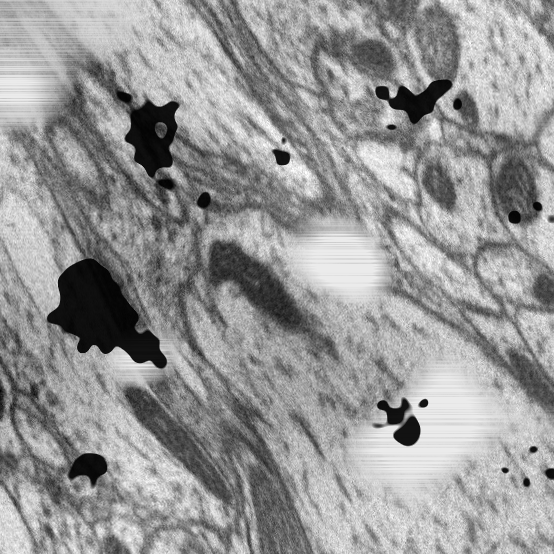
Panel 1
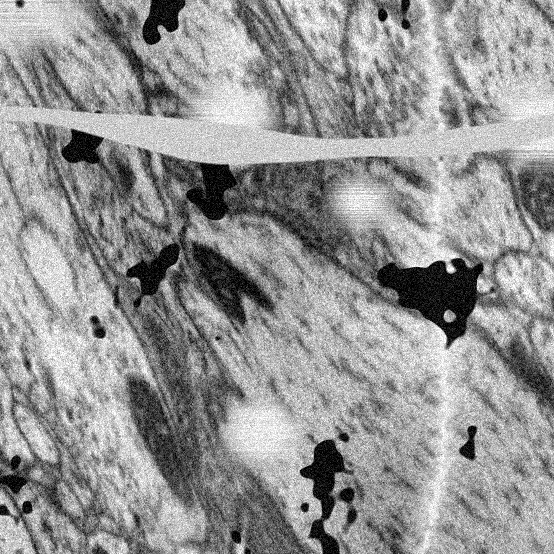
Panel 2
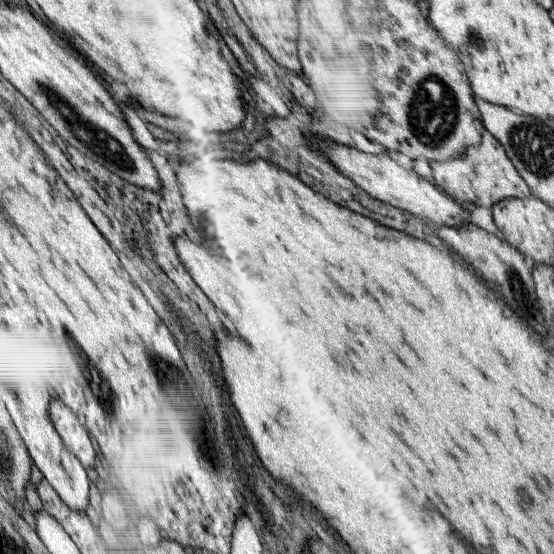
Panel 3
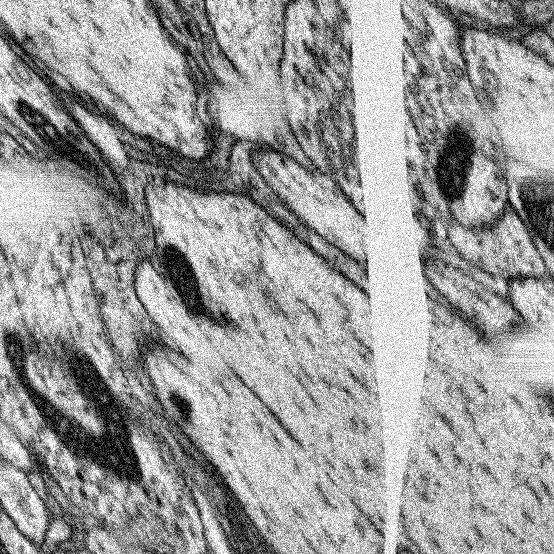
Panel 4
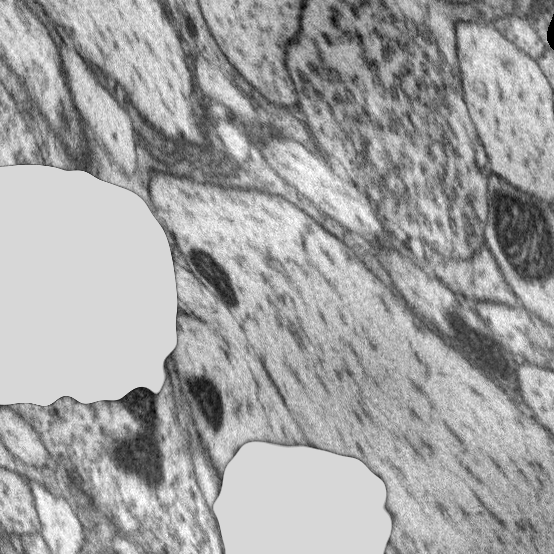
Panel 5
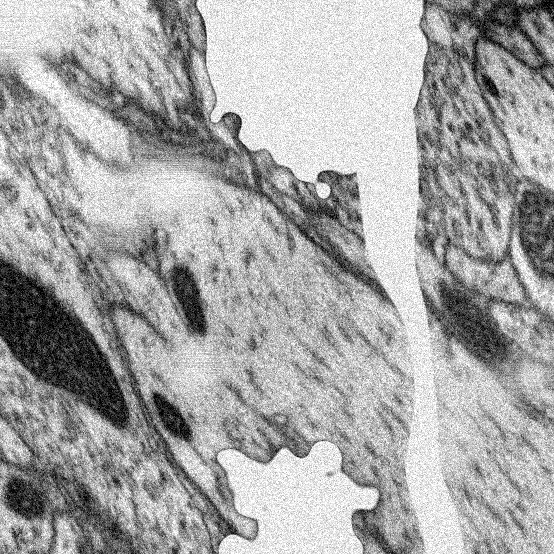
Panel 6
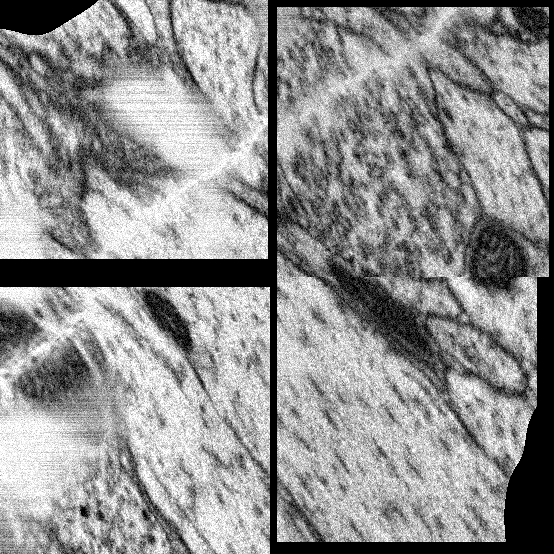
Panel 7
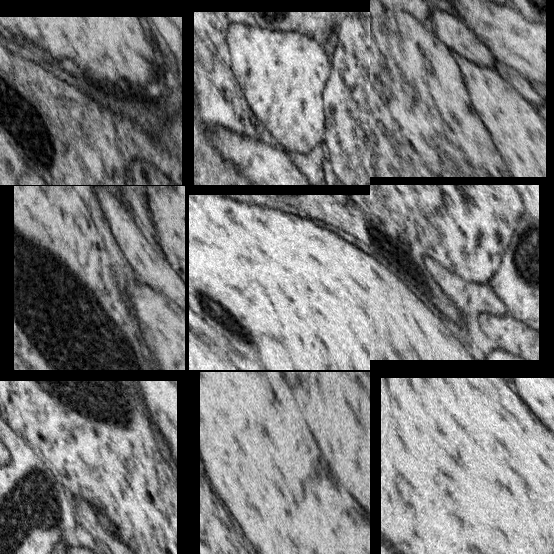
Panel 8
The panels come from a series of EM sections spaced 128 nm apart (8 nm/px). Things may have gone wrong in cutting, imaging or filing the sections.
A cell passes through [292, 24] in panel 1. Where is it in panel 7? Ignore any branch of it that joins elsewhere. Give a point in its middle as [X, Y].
[220, 43]

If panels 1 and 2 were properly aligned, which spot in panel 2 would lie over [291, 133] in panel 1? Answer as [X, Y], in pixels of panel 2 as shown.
[310, 117]

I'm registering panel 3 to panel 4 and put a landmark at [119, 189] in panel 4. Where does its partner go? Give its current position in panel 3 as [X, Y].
[139, 168]

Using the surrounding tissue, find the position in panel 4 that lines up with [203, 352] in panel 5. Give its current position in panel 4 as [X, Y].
[170, 373]

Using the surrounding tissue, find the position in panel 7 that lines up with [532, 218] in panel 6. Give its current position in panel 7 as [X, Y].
[482, 240]

